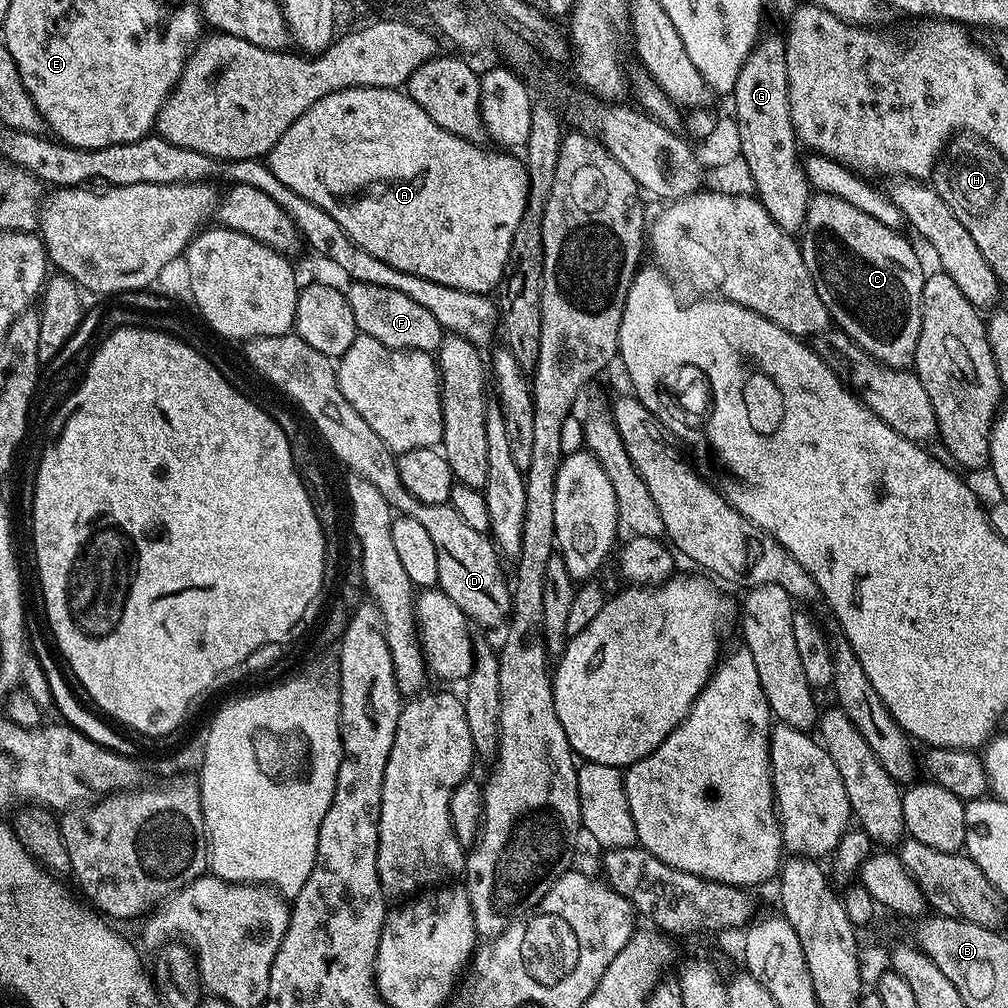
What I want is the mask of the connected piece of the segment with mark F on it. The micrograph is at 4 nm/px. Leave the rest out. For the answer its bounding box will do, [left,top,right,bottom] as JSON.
[346,283,446,353]

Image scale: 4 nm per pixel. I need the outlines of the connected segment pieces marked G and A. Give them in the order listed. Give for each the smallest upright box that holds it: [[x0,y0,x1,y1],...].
[[730,36,810,234],[266,88,528,294]]

